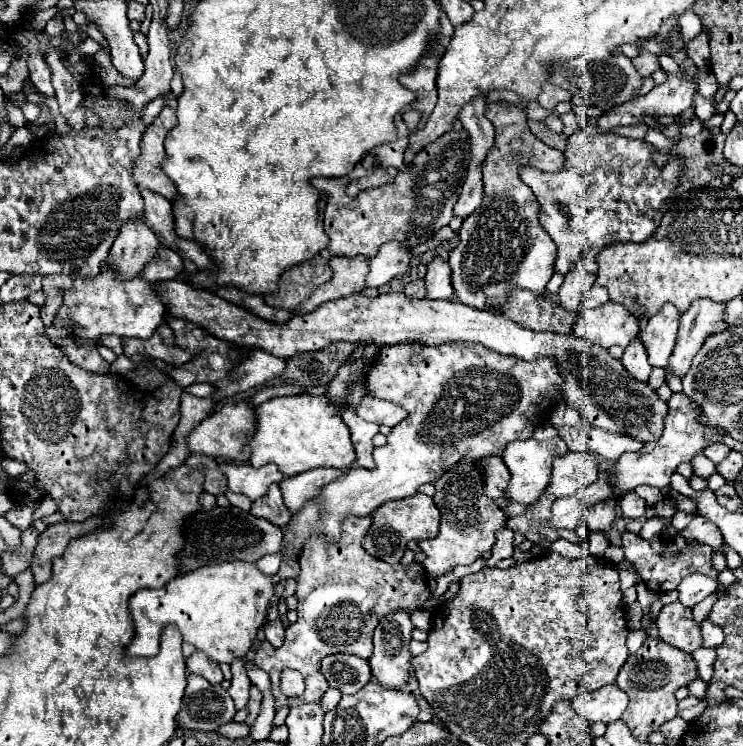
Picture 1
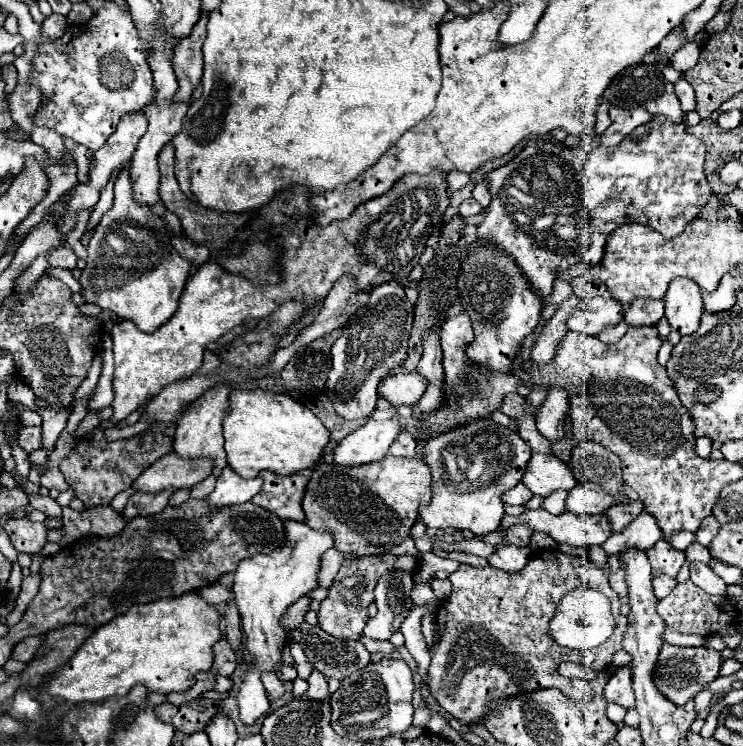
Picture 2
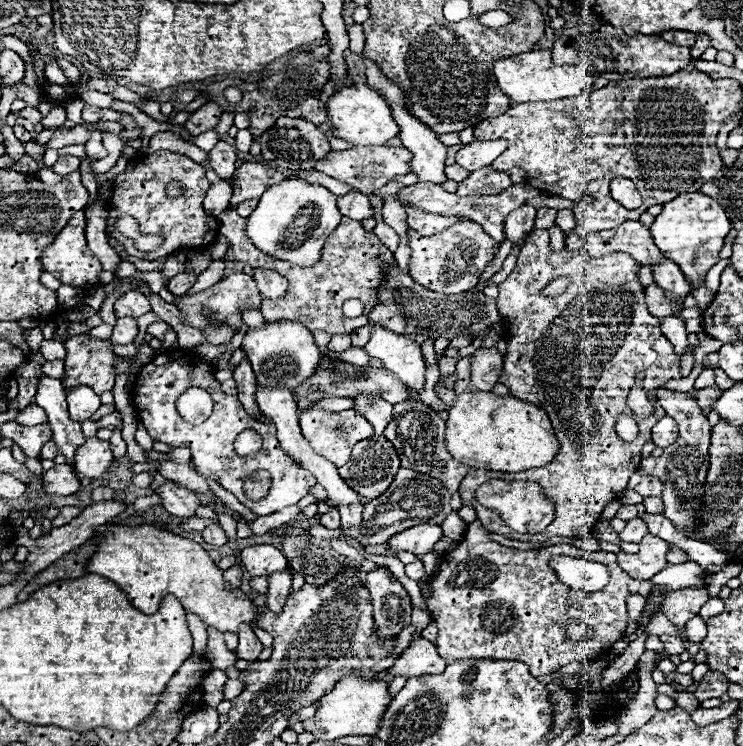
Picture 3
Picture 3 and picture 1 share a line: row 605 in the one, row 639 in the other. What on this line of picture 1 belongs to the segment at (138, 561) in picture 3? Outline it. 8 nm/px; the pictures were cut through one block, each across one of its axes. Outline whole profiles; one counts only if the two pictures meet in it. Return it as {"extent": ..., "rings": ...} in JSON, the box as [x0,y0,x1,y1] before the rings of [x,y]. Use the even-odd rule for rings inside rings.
{"extent":[124,560,274,664],"rings":[[[232,560],[226,564],[198,568],[198,570],[190,572],[190,576],[180,576],[180,578],[170,580],[166,584],[166,588],[160,588],[160,590],[138,590],[130,598],[130,616],[134,620],[134,638],[124,648],[124,654],[126,656],[144,656],[144,658],[154,656],[158,652],[158,640],[160,640],[162,630],[170,624],[176,624],[184,642],[192,644],[196,650],[202,650],[210,660],[214,660],[218,664],[222,664],[222,662],[230,664],[234,658],[244,656],[250,650],[258,628],[266,620],[266,606],[272,596],[272,588],[274,586],[272,586],[270,578],[264,576],[254,564]]]}

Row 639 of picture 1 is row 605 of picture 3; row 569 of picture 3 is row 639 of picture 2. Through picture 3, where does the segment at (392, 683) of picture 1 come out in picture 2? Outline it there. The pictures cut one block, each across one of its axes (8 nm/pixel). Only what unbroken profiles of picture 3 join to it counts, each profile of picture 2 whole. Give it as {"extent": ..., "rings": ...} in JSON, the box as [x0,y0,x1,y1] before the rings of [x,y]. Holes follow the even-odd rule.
{"extent":[364,570,412,640],"rings":[[[390,570],[380,576],[374,588],[378,614],[376,618],[368,620],[364,636],[374,640],[388,640],[390,634],[400,628],[412,608],[412,586],[412,572],[406,570]]]}

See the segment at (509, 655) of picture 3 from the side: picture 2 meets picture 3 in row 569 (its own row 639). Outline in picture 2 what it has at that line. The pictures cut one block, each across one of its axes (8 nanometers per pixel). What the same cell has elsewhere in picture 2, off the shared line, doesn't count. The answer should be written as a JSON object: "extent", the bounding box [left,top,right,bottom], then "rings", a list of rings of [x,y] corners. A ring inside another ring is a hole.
{"extent":[428,550,626,724],"rings":[[[540,550],[530,558],[530,562],[524,566],[522,572],[514,574],[492,566],[474,568],[468,564],[460,564],[460,568],[454,574],[450,574],[450,582],[452,582],[452,594],[448,600],[440,604],[436,612],[438,642],[430,652],[432,664],[428,668],[428,684],[436,702],[464,724],[470,724],[470,720],[482,720],[482,712],[486,712],[486,708],[490,708],[490,704],[494,704],[494,700],[502,696],[516,696],[518,692],[530,692],[534,688],[558,688],[560,682],[558,664],[564,660],[578,660],[590,670],[604,670],[610,664],[612,654],[622,648],[622,632],[626,632],[626,616],[620,614],[620,600],[616,592],[612,592],[612,588],[608,586],[608,574],[602,568],[592,566],[586,556],[570,556],[560,550]],[[578,586],[604,592],[612,604],[612,614],[616,618],[616,628],[612,636],[604,644],[592,650],[562,648],[546,632],[548,620],[552,618],[562,594]]]}

